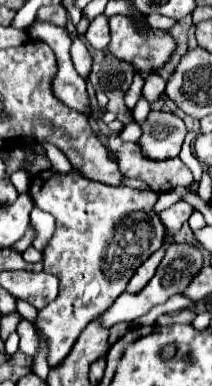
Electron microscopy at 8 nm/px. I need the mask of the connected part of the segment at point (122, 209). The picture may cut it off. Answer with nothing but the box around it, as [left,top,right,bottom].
[31,170,165,366]

